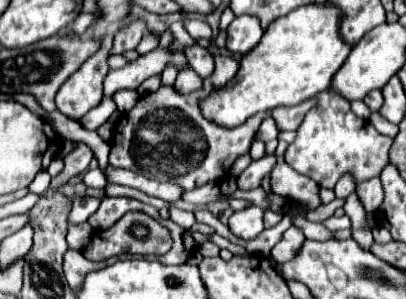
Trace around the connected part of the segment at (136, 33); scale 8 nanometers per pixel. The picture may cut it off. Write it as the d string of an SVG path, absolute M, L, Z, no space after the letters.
M133 19L133 21L127 21L125 25L121 25L117 31L115 31L115 39L113 39L113 51L111 53L117 53L121 55L123 51L127 49L135 49L137 43L141 41L143 33L147 31L147 25L143 19Z

